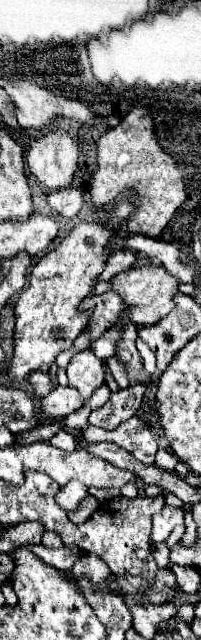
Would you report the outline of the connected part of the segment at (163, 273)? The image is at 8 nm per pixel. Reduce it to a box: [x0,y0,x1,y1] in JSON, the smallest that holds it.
[112,265,178,327]

